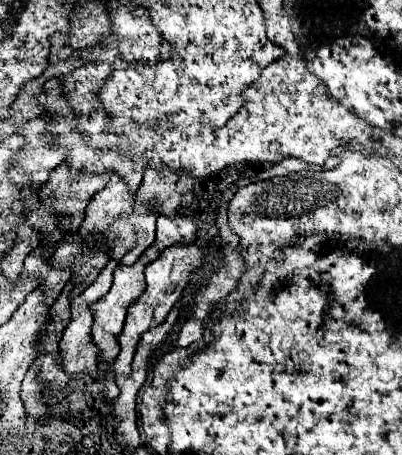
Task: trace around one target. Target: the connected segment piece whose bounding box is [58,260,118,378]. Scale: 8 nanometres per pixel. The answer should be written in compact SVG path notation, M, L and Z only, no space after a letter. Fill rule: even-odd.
M108 260L108 264L102 268L102 272L98 274L98 278L86 288L82 290L74 300L72 300L72 322L66 326L62 338L60 338L60 356L62 356L62 368L64 372L70 372L70 376L74 376L76 372L88 372L90 378L96 376L96 364L98 364L98 352L96 352L96 346L92 344L92 334L90 334L90 326L92 326L92 312L88 310L88 306L98 300L100 296L104 296L110 286L112 286L112 272L114 268L118 266L118 262L114 260Z

